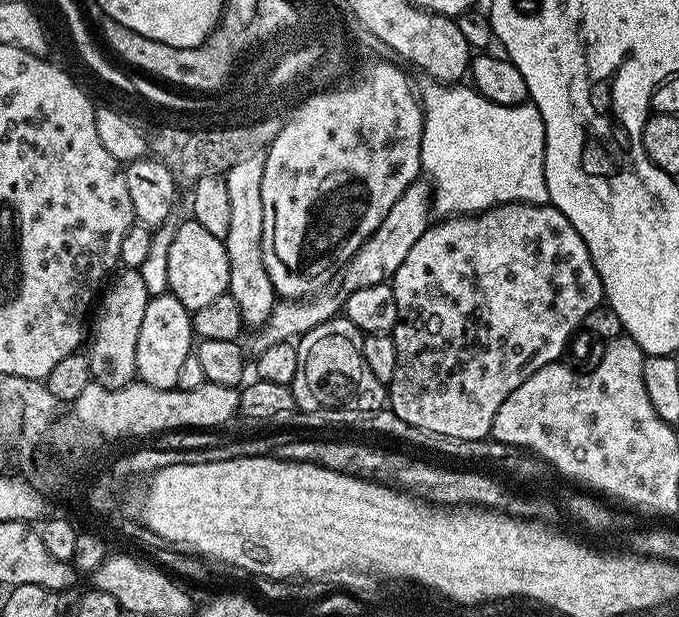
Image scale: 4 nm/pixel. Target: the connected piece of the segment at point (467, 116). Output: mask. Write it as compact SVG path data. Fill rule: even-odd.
M424 83L428 84L418 88L424 109L420 166L423 175L431 181L432 212L438 214L437 217L474 216L500 204L549 203L544 173L544 119L531 102L502 106L490 102L490 98L471 86Z

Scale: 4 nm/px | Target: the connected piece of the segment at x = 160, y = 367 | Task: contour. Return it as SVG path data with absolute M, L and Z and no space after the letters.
M171 294L153 295L146 306L142 326L138 330L138 354L136 374L150 387L174 389L178 385L178 374L186 358L194 352L192 312Z

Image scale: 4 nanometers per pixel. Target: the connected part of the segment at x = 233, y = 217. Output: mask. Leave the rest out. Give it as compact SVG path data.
M242 155L226 175L230 190L230 234L223 240L230 262L230 282L227 295L238 302L242 318L249 329L259 330L270 318L278 297L266 274L266 262L262 262L262 174L264 156Z

